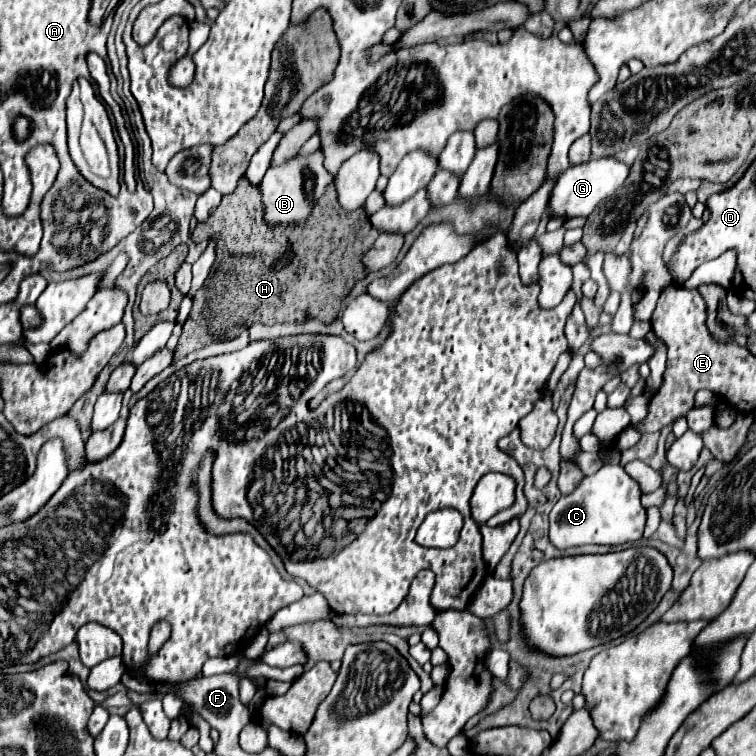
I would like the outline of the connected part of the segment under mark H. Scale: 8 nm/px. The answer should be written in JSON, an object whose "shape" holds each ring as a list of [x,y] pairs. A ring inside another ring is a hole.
{"shape":[[[240,179],[236,191],[222,197],[216,211],[192,231],[192,241],[208,241],[212,237],[220,241],[210,275],[192,299],[192,311],[182,327],[174,361],[190,351],[202,349],[210,339],[226,333],[226,329],[250,327],[256,321],[276,325],[316,319],[328,325],[338,317],[344,297],[366,277],[362,255],[372,247],[378,231],[370,225],[362,209],[346,213],[338,205],[332,183],[312,209],[304,227],[276,227],[276,231],[272,231],[264,227],[262,211],[258,187]],[[202,309],[216,311],[202,313]]]}

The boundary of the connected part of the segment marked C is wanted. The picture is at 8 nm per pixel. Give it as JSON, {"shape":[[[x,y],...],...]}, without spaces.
{"shape":[[[602,465],[594,475],[584,477],[580,485],[570,493],[562,495],[554,509],[550,511],[550,541],[558,549],[568,549],[576,545],[622,545],[642,539],[646,527],[646,507],[640,503],[642,491],[636,479],[632,479],[620,465]]]}

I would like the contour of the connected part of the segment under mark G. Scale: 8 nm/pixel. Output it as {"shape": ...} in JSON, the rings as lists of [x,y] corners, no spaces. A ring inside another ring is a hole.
{"shape":[[[600,157],[600,159],[592,159],[588,163],[582,165],[570,165],[568,171],[564,171],[564,175],[560,175],[560,179],[556,181],[554,189],[552,189],[552,197],[548,199],[548,215],[550,217],[588,217],[594,207],[608,199],[628,177],[628,167],[620,161],[616,161],[614,157]]]}

